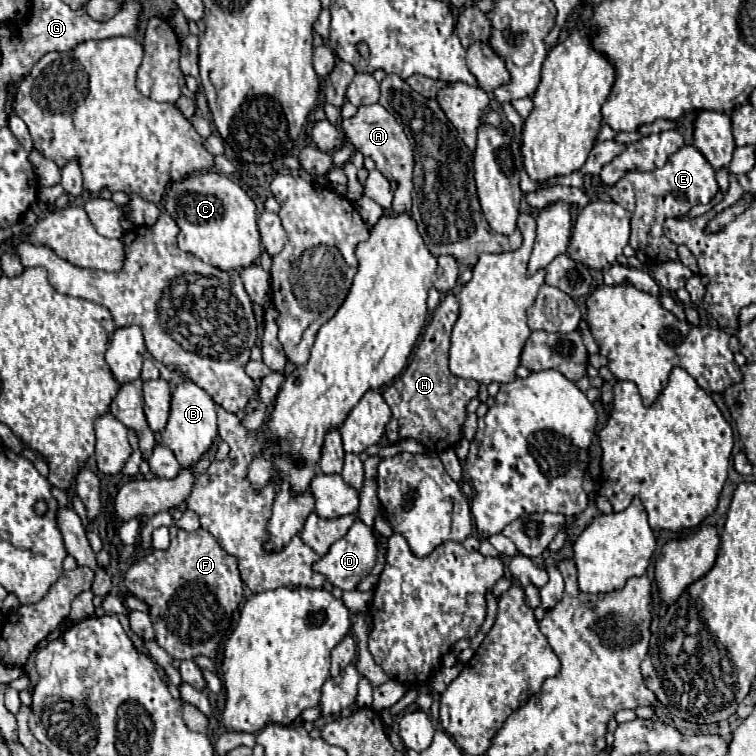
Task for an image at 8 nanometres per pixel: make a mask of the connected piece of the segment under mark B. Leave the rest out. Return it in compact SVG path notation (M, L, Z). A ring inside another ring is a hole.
M181 382L173 390L171 400L171 416L163 430L163 444L175 454L177 462L183 468L193 468L195 462L203 458L203 454L213 446L213 442L219 438L217 434L217 404L213 398L193 382Z

